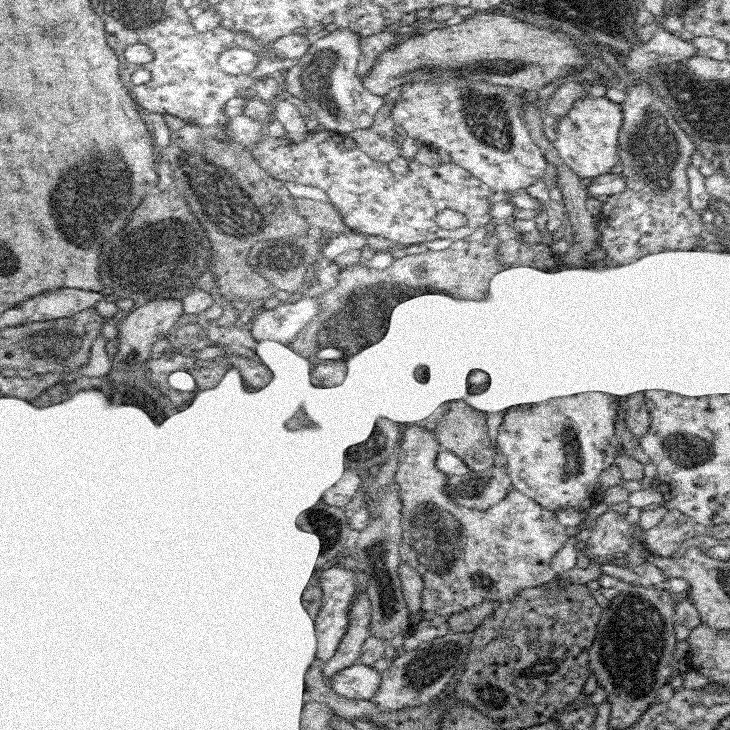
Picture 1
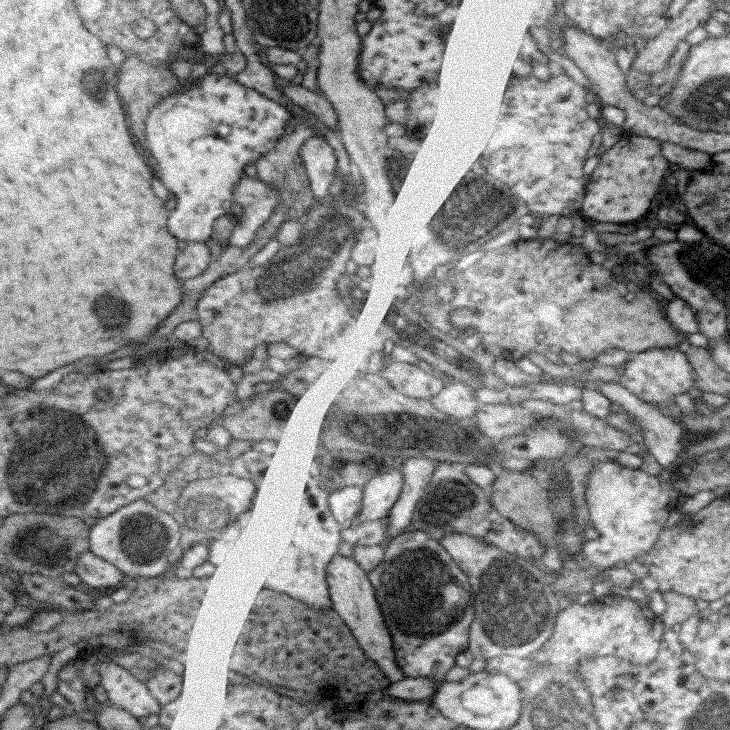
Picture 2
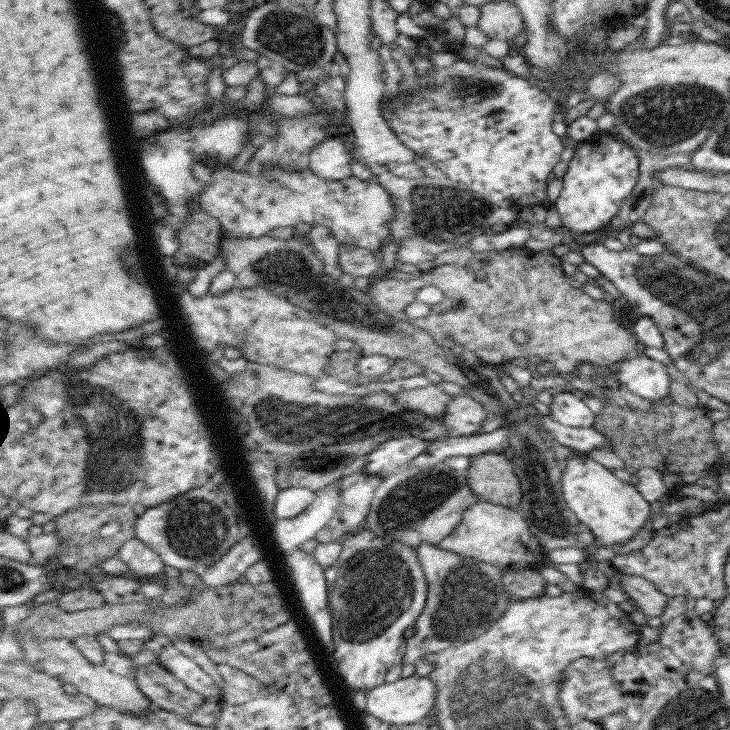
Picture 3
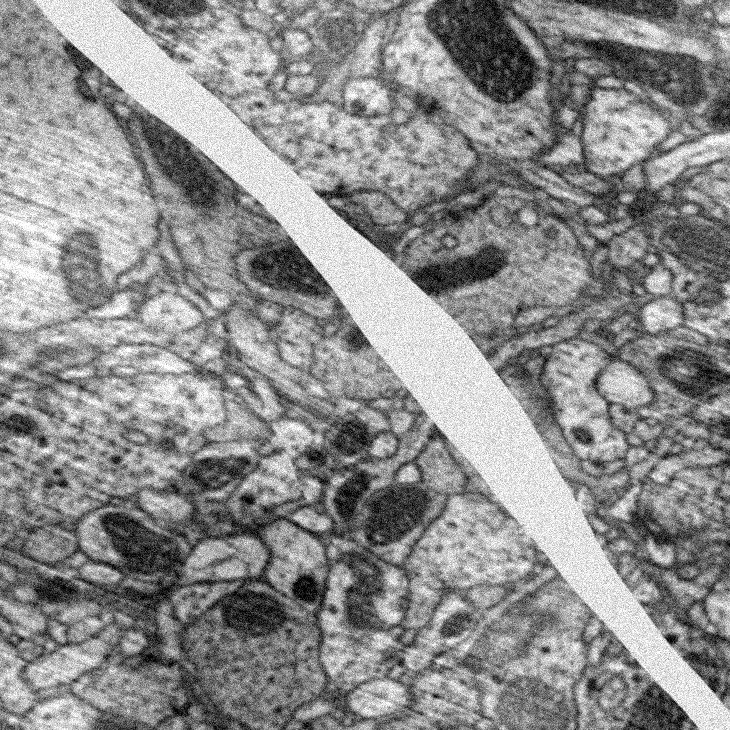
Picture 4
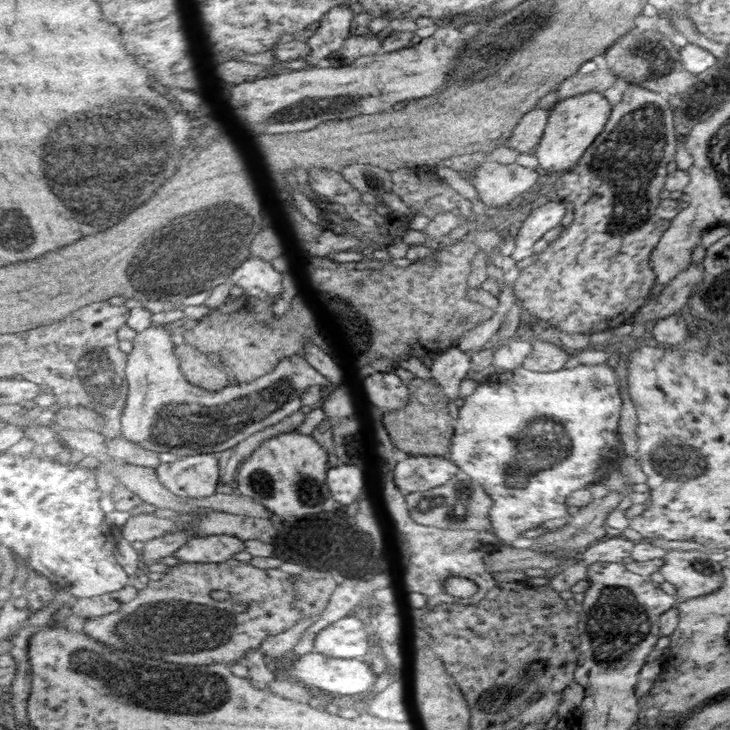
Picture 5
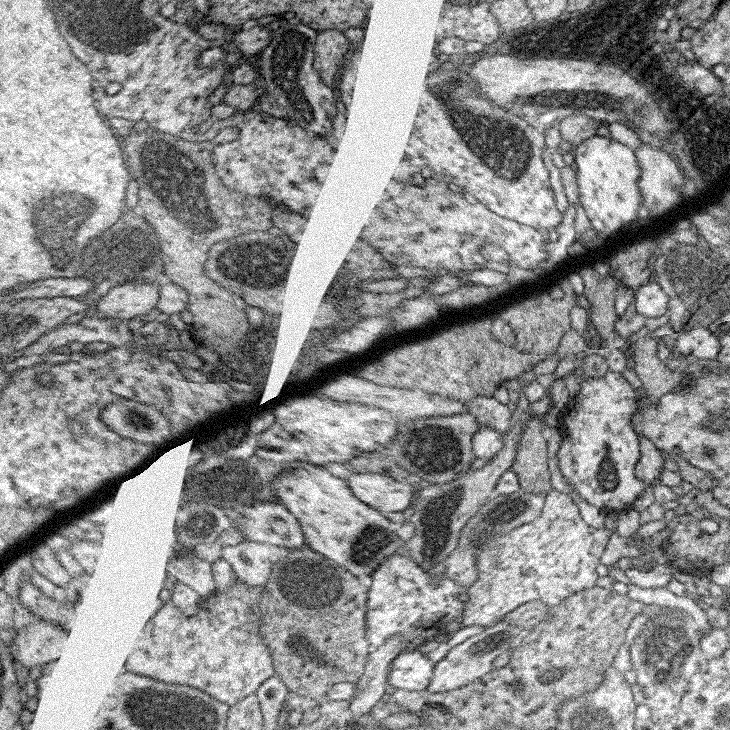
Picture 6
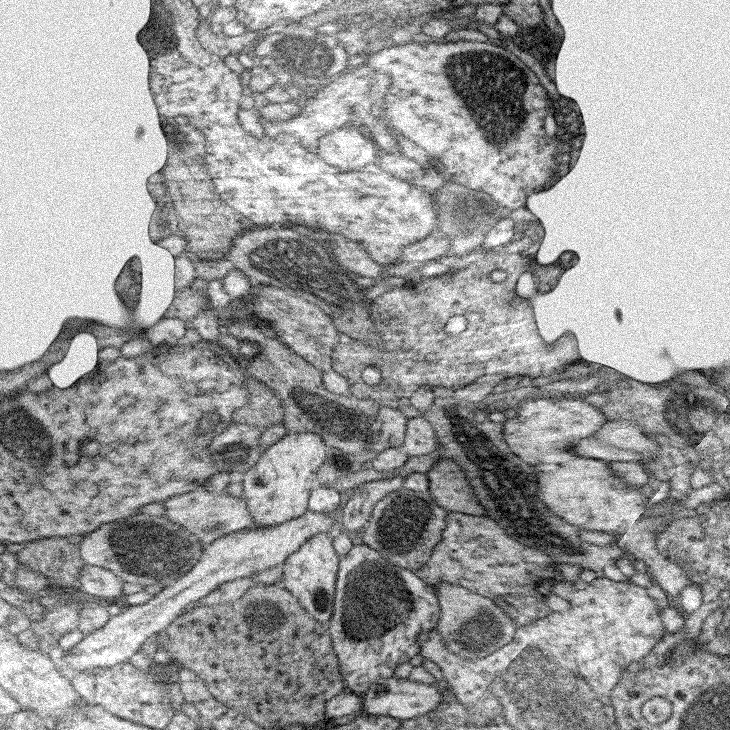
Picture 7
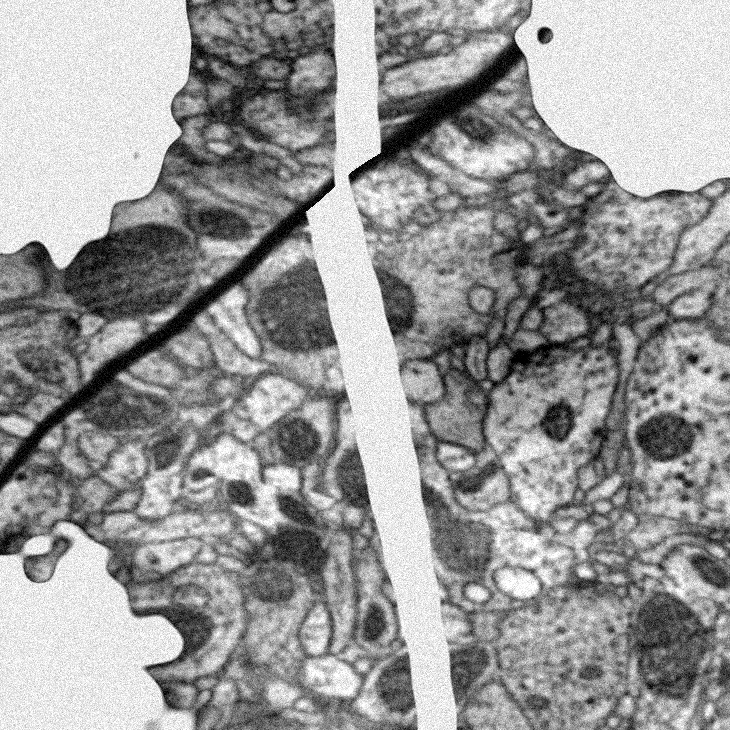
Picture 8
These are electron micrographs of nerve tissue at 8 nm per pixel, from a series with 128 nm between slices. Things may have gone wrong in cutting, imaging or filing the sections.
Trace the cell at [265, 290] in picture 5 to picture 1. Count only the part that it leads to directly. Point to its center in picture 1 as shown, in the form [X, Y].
[274, 329]

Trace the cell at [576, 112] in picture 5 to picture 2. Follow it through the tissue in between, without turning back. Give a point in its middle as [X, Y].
[631, 174]

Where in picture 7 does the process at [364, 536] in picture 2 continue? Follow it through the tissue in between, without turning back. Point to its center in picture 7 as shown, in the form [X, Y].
[357, 513]

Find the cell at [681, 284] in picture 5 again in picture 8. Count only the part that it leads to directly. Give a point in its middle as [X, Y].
[668, 290]

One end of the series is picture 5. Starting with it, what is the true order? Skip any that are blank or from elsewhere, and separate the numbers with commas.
5, 8, 1, 6, 4, 7, 3, 2

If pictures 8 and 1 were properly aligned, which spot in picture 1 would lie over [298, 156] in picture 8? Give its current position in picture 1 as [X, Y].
[317, 135]

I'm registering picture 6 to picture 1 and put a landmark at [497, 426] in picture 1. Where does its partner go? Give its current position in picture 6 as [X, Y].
[549, 439]

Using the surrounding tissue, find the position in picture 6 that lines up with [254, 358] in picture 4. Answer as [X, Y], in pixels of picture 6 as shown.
[250, 378]

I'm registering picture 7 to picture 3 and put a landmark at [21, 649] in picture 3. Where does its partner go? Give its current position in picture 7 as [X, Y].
[6, 680]

